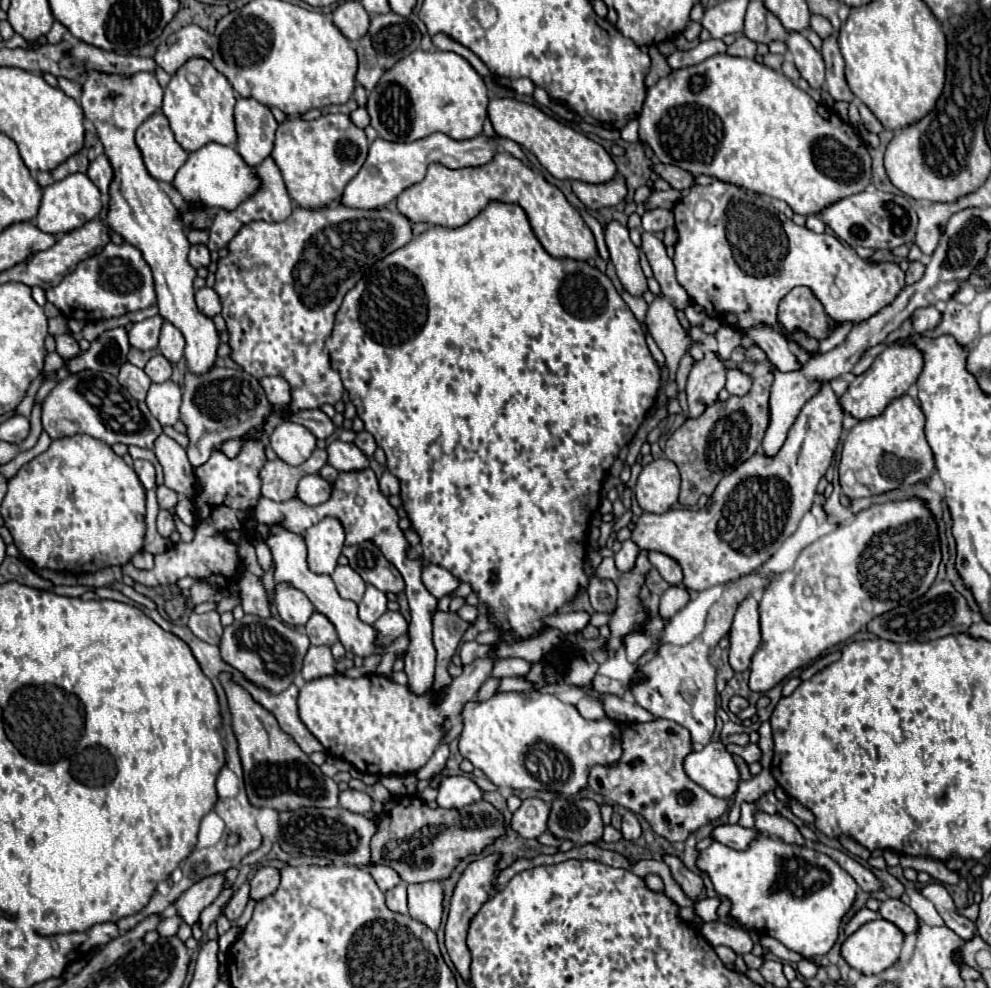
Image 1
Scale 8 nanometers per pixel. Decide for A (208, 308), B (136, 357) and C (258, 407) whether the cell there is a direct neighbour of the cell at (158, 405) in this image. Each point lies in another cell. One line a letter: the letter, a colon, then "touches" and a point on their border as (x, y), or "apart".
A: apart
B: apart
C: touches (180, 403)

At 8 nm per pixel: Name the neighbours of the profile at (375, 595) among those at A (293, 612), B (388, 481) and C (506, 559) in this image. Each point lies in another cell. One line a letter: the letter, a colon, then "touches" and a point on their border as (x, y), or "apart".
A: apart
B: apart
C: apart

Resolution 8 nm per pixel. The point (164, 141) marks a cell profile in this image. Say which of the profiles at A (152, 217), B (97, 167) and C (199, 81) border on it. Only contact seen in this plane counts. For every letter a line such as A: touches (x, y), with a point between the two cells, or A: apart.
A: touches (139, 148)
B: apart
C: touches (173, 132)

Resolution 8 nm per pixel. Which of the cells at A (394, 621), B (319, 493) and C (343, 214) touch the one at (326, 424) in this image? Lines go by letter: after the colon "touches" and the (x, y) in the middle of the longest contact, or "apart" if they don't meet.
A: apart
B: apart
C: touches (304, 409)

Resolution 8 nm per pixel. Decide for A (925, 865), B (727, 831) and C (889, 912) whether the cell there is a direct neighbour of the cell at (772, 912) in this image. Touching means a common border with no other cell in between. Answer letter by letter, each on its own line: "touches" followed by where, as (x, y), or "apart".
A: apart
B: touches (733, 847)
C: apart

